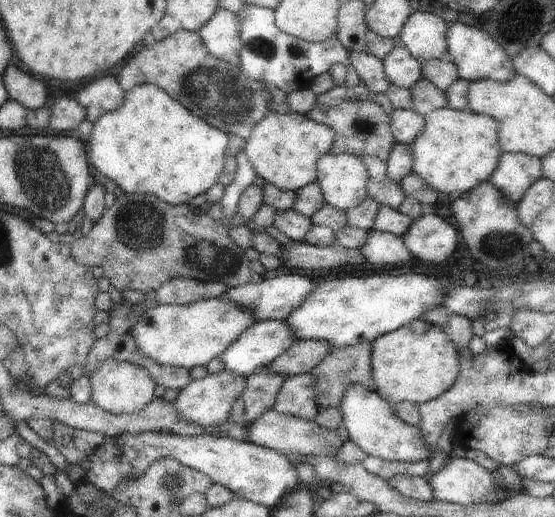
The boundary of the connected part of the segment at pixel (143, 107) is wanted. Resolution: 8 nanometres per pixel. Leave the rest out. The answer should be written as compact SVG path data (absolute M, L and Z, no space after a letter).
M151 83L140 84L125 91L122 107L106 112L97 119L85 142L91 166L105 178L113 180L123 193L155 194L159 200L172 205L188 204L191 198L206 193L213 184L221 180L225 171L225 154L229 146L229 138L225 131L209 126L183 104L179 104L166 90Z

